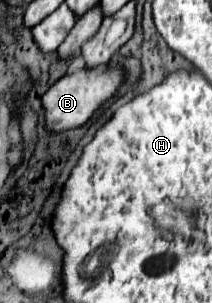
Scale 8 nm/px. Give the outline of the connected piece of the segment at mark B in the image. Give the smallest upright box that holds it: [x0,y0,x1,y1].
[42,70,124,134]

